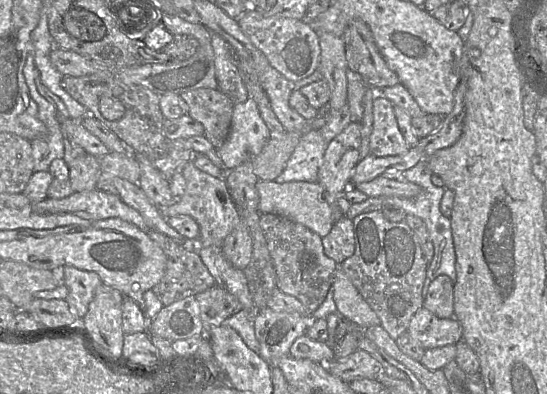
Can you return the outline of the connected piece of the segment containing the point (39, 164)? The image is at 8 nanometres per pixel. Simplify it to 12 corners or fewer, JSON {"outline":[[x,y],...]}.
{"outline":[[33,52],[23,72],[38,118],[47,130],[31,141],[34,172],[64,158],[54,107],[37,90]]}

